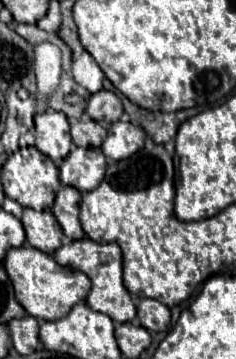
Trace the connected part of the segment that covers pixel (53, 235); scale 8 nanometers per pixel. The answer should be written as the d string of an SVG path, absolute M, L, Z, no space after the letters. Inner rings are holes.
M24 208L22 224L26 230L26 242L40 252L52 254L62 244L62 228L52 212L36 212Z

